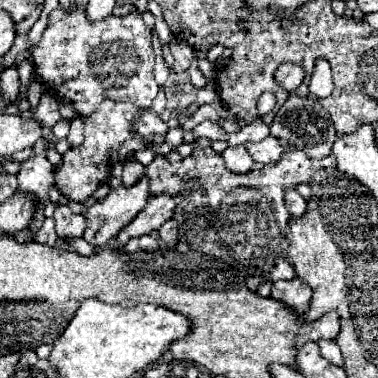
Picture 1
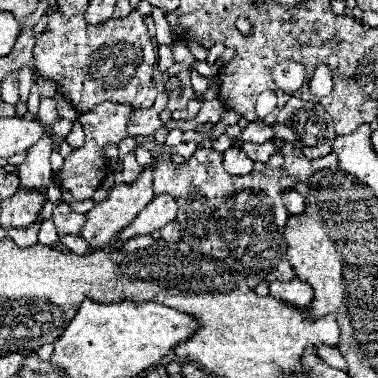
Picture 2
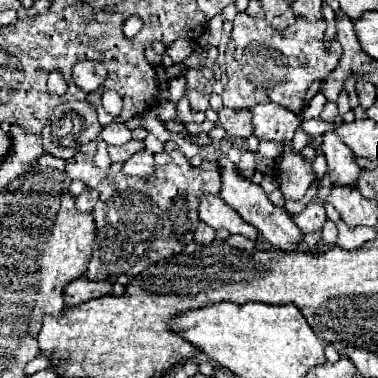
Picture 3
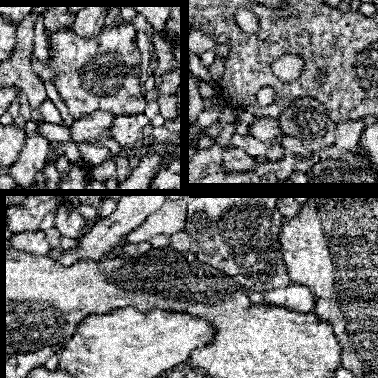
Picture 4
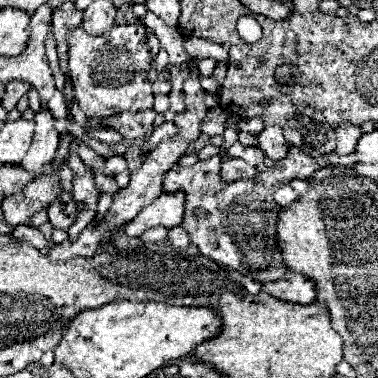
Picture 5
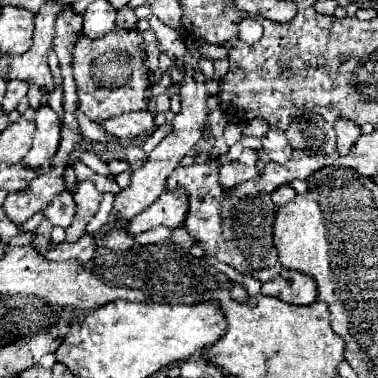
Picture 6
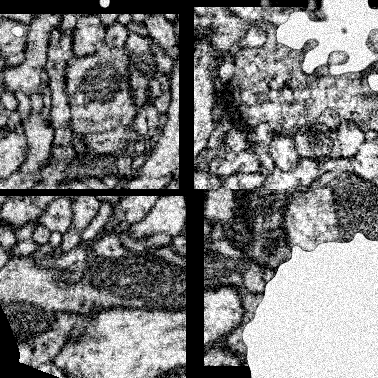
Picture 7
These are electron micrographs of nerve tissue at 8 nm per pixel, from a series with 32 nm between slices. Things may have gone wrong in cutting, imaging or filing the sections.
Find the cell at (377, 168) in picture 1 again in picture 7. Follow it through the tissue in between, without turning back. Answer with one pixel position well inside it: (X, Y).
(351, 137)

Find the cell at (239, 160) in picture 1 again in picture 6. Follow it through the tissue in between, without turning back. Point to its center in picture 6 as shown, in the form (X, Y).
(232, 174)

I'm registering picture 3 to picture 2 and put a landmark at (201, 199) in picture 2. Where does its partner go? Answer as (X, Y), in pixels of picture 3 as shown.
(176, 199)

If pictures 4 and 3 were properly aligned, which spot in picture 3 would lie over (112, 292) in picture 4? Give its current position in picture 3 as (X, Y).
(270, 285)

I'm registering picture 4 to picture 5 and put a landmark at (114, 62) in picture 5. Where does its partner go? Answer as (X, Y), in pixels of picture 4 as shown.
(104, 68)

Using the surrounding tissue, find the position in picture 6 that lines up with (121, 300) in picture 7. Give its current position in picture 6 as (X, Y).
(124, 293)

